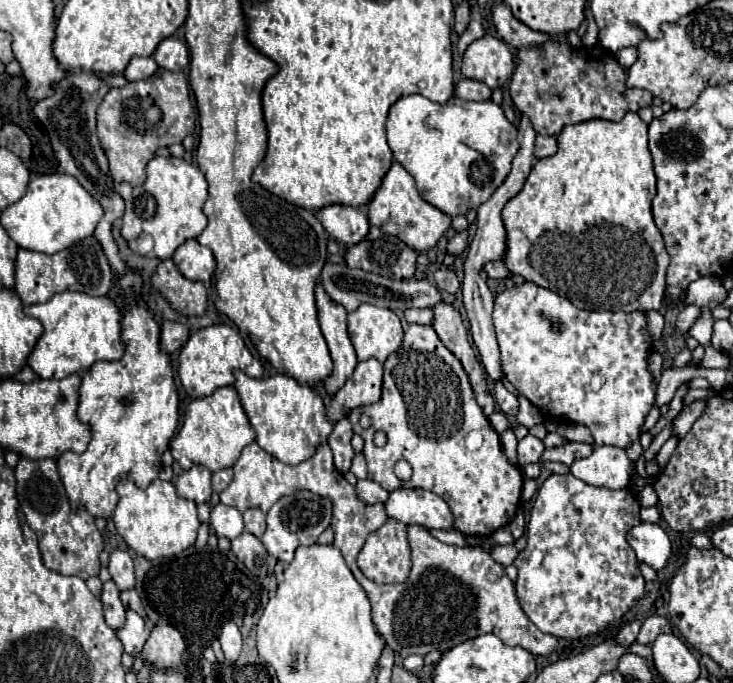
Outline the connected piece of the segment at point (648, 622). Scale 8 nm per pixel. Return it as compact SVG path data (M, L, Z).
M659 615L647 617L643 621L643 625L641 625L639 635L637 635L637 643L651 645L655 641L655 637L661 635L661 633L665 633L665 631L671 631L671 623L665 617L659 617Z

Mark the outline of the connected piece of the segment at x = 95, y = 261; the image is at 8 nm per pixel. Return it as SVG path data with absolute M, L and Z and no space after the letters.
M87 237L71 245L69 249L63 249L53 255L19 249L15 259L15 291L25 305L45 303L55 293L63 291L81 291L93 297L103 297L111 291L111 287L113 287L113 273L101 249L101 243L95 237Z

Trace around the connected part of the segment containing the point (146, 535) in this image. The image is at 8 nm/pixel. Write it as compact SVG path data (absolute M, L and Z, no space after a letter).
M121 479L117 485L117 493L119 503L115 507L113 521L117 533L137 555L143 555L147 559L163 559L177 555L195 543L199 529L197 505L193 501L177 497L173 483L157 479L147 489L141 489L133 481Z

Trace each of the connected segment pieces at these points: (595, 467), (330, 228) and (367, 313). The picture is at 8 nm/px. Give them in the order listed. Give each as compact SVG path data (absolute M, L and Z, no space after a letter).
M595 447L593 453L585 459L571 463L571 473L585 481L587 485L607 487L607 489L625 489L631 479L631 459L619 447Z
M329 205L325 209L319 209L315 215L323 223L327 233L335 241L345 243L345 247L353 247L355 243L363 241L369 233L369 221L365 209Z
M363 303L347 317L349 337L357 351L357 359L379 359L381 363L401 347L403 329L399 317L391 309Z

